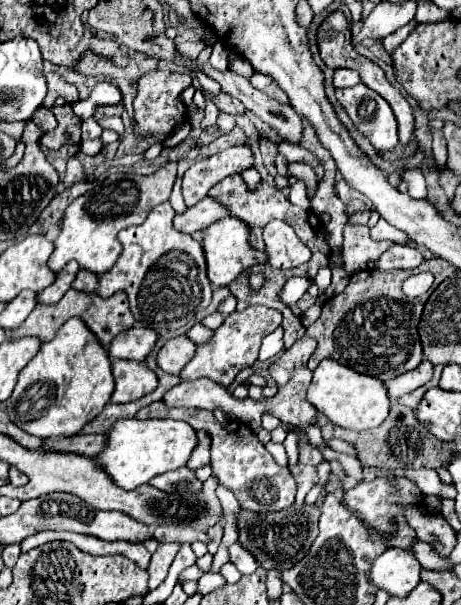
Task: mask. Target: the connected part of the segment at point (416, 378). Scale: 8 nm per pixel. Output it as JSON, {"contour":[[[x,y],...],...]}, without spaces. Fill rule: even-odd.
{"contour":[[[423,360],[415,370],[401,374],[393,380],[387,380],[385,386],[387,386],[387,392],[391,398],[399,398],[399,396],[409,394],[409,392],[417,390],[419,386],[427,384],[431,378],[433,378],[433,364],[429,360]]]}

